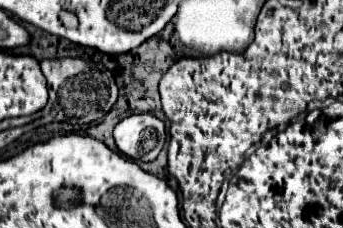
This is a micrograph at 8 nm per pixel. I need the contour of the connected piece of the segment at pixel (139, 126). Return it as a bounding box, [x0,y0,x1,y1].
[113,113,165,161]

